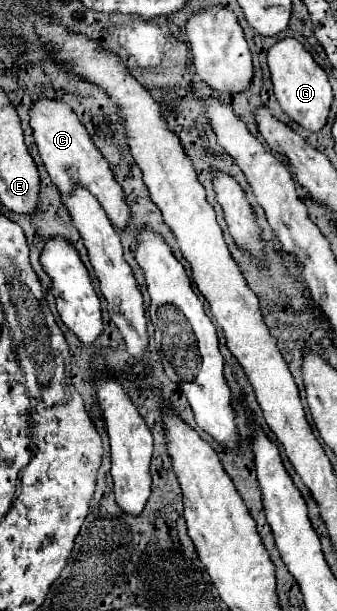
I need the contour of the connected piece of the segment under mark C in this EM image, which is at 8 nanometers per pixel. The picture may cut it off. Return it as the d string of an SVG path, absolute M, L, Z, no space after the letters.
M40 97L30 111L30 117L32 117L30 125L34 129L34 141L38 145L38 153L56 189L62 195L70 195L74 187L88 187L88 191L102 203L110 223L118 231L126 229L126 223L132 219L132 213L130 205L126 203L124 189L116 181L108 159L104 159L100 149L94 145L94 141L90 139L86 127L80 123L76 113L66 103Z

